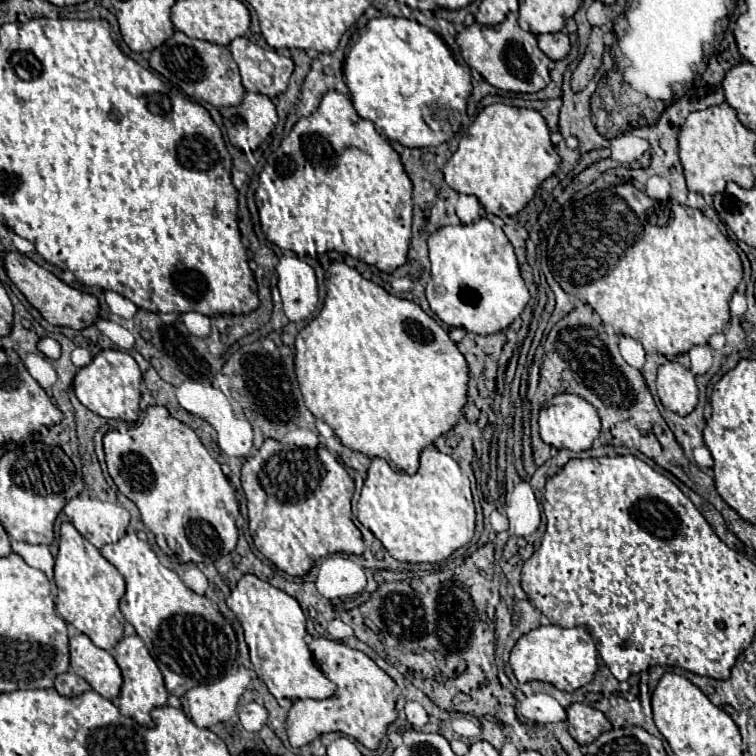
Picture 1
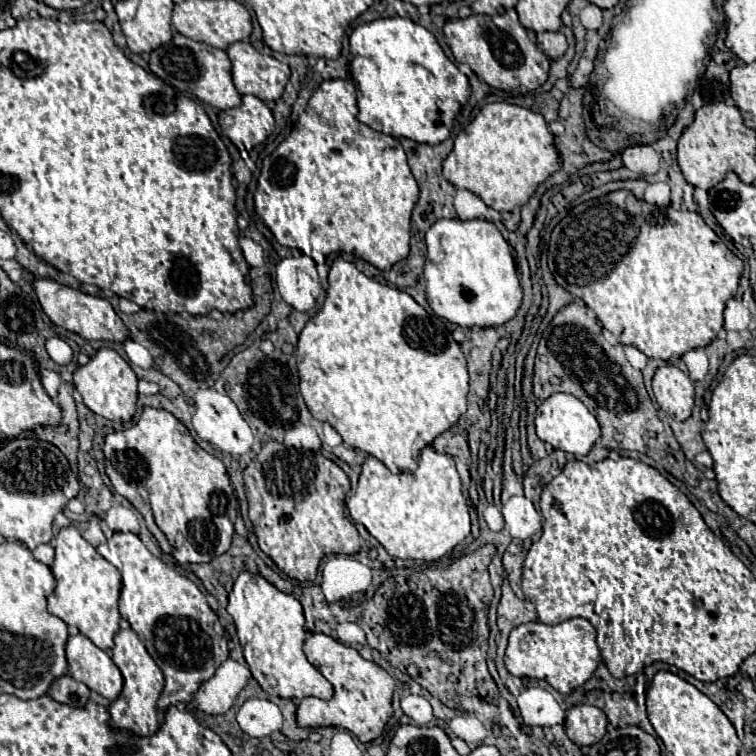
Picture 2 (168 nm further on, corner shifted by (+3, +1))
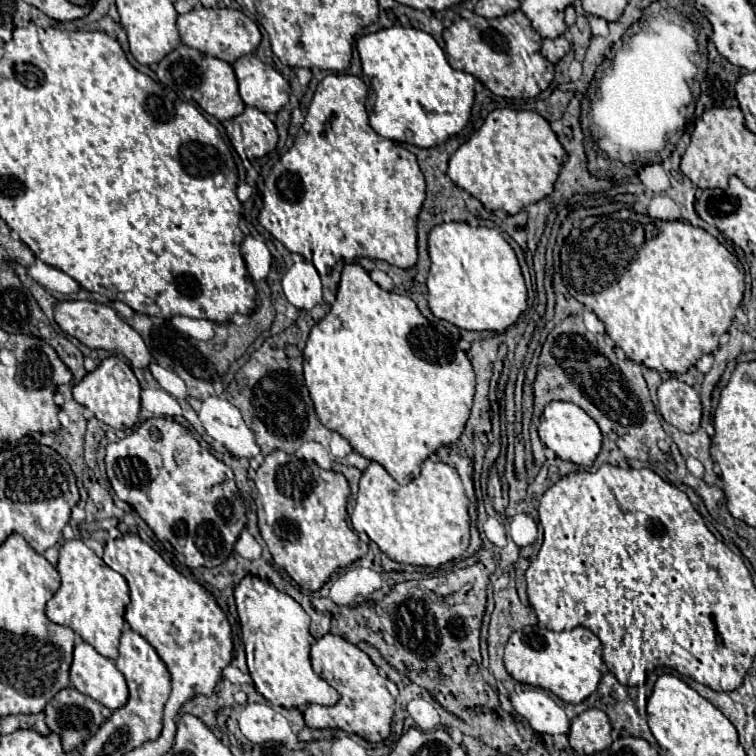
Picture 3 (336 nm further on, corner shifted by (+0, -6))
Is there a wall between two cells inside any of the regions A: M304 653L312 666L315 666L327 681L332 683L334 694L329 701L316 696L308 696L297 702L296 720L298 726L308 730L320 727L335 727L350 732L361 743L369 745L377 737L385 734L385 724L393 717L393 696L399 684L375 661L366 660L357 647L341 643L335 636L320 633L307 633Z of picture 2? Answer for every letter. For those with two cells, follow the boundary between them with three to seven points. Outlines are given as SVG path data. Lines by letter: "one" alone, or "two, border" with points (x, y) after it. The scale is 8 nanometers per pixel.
A: one

